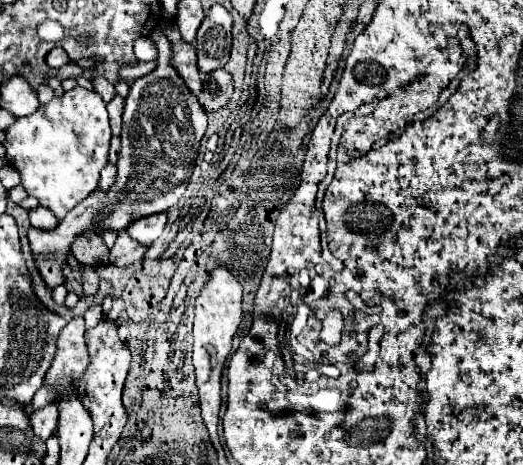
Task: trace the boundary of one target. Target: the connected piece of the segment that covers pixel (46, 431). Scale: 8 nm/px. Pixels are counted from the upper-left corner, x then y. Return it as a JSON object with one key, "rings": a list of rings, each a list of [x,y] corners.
{"rings":[[[51,402],[39,410],[33,410],[31,412],[31,426],[39,438],[47,440],[57,428],[57,404]]]}

